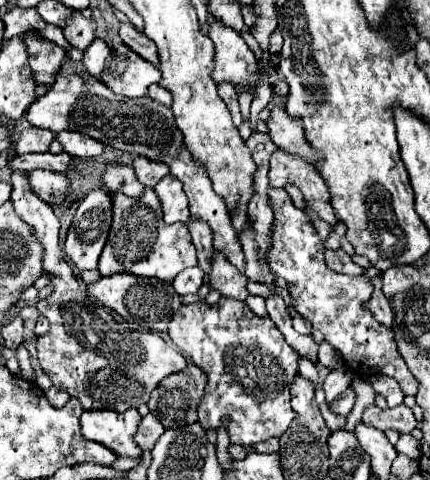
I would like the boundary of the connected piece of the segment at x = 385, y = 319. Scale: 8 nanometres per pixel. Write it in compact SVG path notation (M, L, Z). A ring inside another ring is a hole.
M381 276L373 278L373 286L375 286L375 294L373 294L369 302L367 302L367 307L383 326L391 328L391 326L393 326L393 312L391 312L391 306L389 306L389 302L385 300L382 292Z

